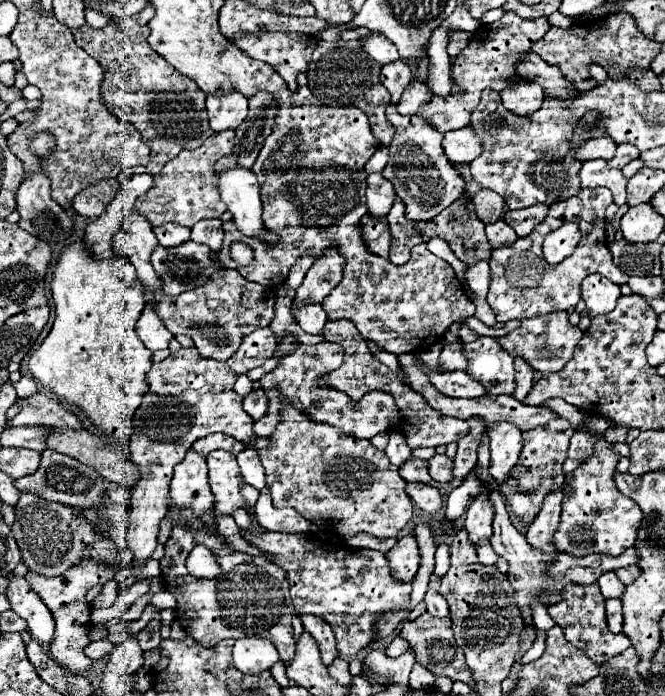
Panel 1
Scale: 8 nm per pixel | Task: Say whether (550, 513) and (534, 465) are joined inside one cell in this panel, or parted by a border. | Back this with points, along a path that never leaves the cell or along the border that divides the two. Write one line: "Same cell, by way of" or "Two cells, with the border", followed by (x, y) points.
Two cells, with the border (525, 529), (536, 519), (537, 513), (544, 503), (544, 498), (549, 493), (562, 489)

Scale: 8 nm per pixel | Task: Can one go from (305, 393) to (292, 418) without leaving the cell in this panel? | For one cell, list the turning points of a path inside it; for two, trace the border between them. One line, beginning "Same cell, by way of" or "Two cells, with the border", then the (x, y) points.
Two cells, with the border (283, 395), (285, 399), (294, 403), (298, 410), (305, 412), (309, 419), (314, 420)

